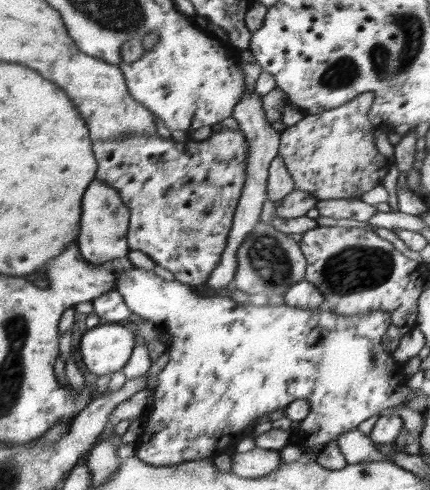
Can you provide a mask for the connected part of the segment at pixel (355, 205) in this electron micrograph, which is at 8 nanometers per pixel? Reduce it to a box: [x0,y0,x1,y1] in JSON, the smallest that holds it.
[314,199,378,221]

